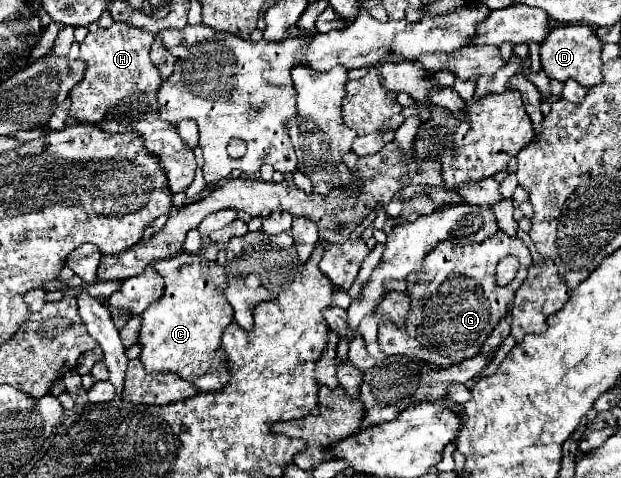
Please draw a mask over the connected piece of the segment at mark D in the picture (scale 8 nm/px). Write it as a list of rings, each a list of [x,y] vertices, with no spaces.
[[[575,24],[575,26],[557,26],[541,42],[541,66],[551,80],[565,82],[573,78],[585,88],[601,84],[601,40],[595,36],[593,28]]]

